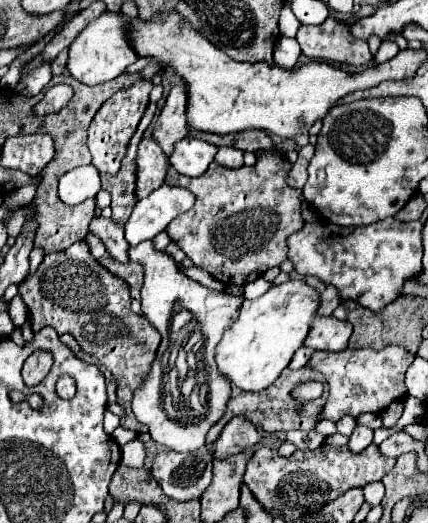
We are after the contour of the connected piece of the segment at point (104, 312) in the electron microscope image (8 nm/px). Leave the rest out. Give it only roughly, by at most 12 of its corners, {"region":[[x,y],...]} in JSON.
{"region":[[85,242],[19,284],[33,332],[73,334],[117,378],[121,426],[161,334]]}

